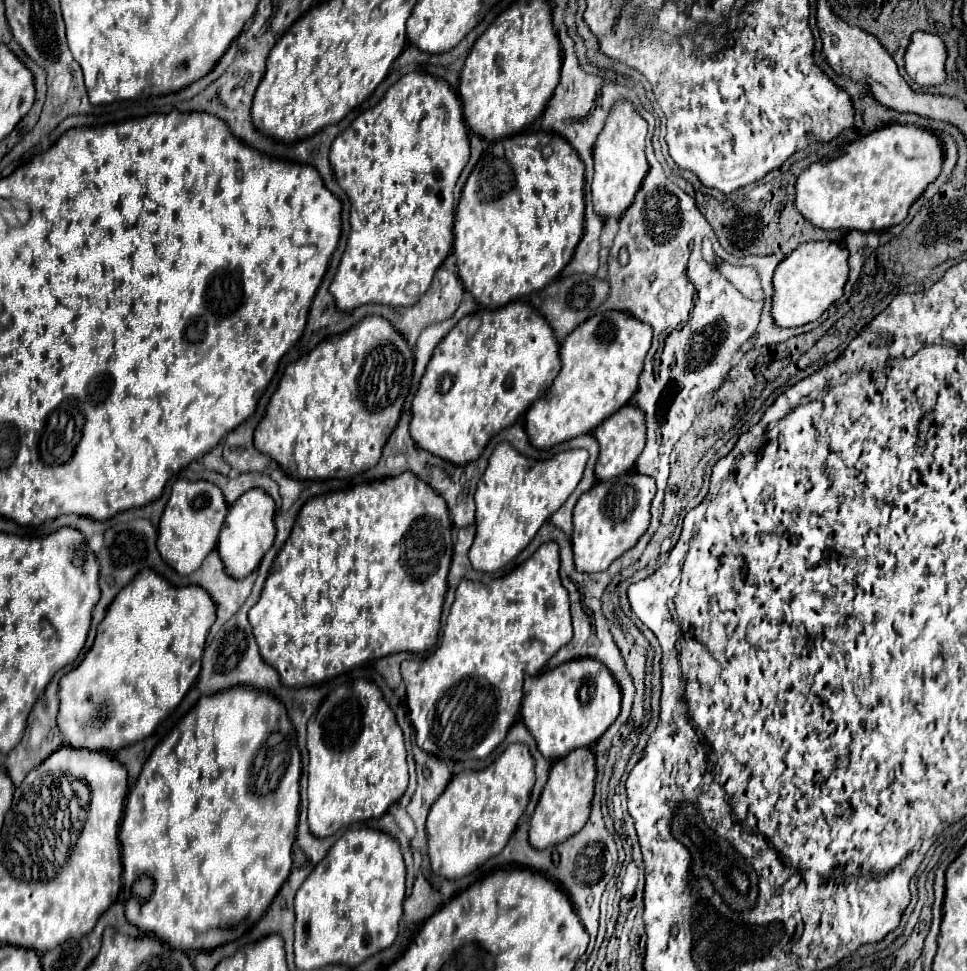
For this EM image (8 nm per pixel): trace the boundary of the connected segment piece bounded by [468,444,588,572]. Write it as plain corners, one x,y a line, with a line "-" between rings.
510,444
496,446
496,450
490,456
488,468
478,482
476,496
474,496
476,498
476,536
474,536
474,544
468,552
472,566
480,572
496,572
502,566
506,566
510,560
514,560
532,542
538,528
574,492
574,488
578,486
578,482
582,478
586,460
588,460
586,450
568,450
568,452
556,454
550,460
532,460
532,458
526,458
520,452
516,452

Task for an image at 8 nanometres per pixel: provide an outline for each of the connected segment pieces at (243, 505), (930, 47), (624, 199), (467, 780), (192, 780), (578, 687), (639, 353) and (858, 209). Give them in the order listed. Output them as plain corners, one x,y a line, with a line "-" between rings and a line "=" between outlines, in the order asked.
248,490
248,494
242,494
228,510
228,516
224,520
224,526
220,530
218,540
218,554
224,562
224,568
232,578
244,578
250,572
254,572
262,560
262,556
270,550
276,528
274,528
274,500
264,494
264,490
=
914,32
904,54
908,76
920,86
936,86
946,80
946,46
940,36
=
620,102
612,108
604,130
594,146
594,180
592,180
592,204
600,218
620,218
634,202
636,192
648,172
648,160
644,154
646,120
632,110
630,102
=
510,744
494,764
480,772
452,776
444,794
432,804
426,822
432,870
448,880
458,880
500,854
528,806
532,786
534,762
524,744
=
236,686
220,694
204,696
190,710
180,724
152,750
146,760
134,790
128,794
124,818
120,824
120,844
122,844
122,868
124,868
124,898
126,898
126,918
130,924
144,932
154,934
162,942
182,952
206,952
228,942
238,940
248,932
268,910
270,902
286,882
292,868
292,844
298,826
298,804
300,804
300,752
296,748
296,730
288,718
286,706
264,694
252,690
250,686
=
576,658
556,666
554,670
526,678
520,714
544,758
564,758
576,748
594,744
618,718
620,686
602,662
=
604,312
582,322
560,344
560,374
550,390
526,412
530,444
538,450
548,450
570,438
592,434
600,422
628,404
638,390
638,376
650,342
652,328
626,312
=
890,124
880,130
874,130
860,140
854,140
840,148
838,154
826,156
814,164
810,164
796,178
796,210
814,226
826,230
886,230
894,224
900,224
912,202
926,190
926,186
938,178
942,168
942,146
934,134
914,124

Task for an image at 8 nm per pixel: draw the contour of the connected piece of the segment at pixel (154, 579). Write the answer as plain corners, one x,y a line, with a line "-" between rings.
152,568
140,570
110,604
84,660
60,680
58,728
64,744
96,752
116,752
148,738
194,684
200,672
206,636
214,620
216,606
206,590
200,586
174,586

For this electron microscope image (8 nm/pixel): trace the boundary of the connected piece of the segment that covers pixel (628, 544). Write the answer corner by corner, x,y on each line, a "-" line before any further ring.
626,472
608,482
596,482
574,506
572,550
574,564
580,572
606,570
618,556
632,548
644,534
650,522
650,502
656,494
656,484
644,474

